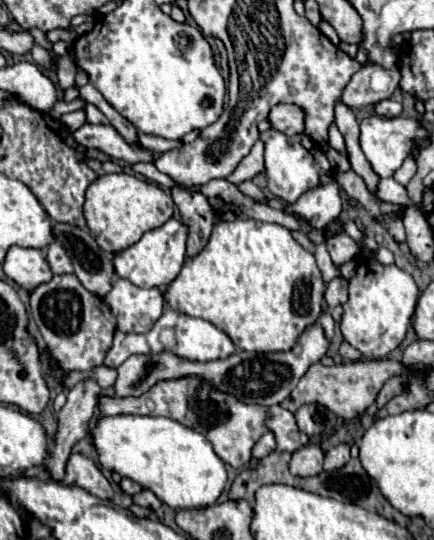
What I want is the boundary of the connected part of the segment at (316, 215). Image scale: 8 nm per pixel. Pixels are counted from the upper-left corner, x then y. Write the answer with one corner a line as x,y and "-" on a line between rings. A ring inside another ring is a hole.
321,176
319,186
309,190
297,204
287,208
289,214
301,214
313,228
325,228
343,210
341,186
333,176

